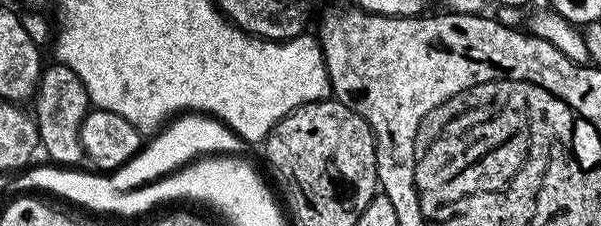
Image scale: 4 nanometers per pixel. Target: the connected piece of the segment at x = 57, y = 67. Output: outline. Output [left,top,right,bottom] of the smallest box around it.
[32,63,90,167]

